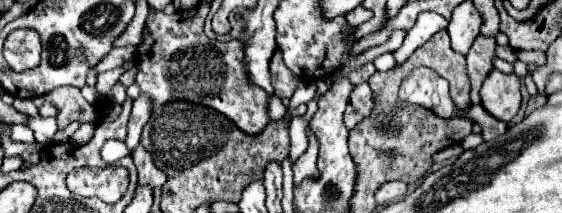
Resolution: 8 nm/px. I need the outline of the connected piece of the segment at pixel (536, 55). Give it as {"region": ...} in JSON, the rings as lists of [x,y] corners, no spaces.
{"region":[[[520,50],[516,52],[518,60],[525,64],[535,64],[538,67],[545,65],[546,53],[542,51],[525,51]]]}

